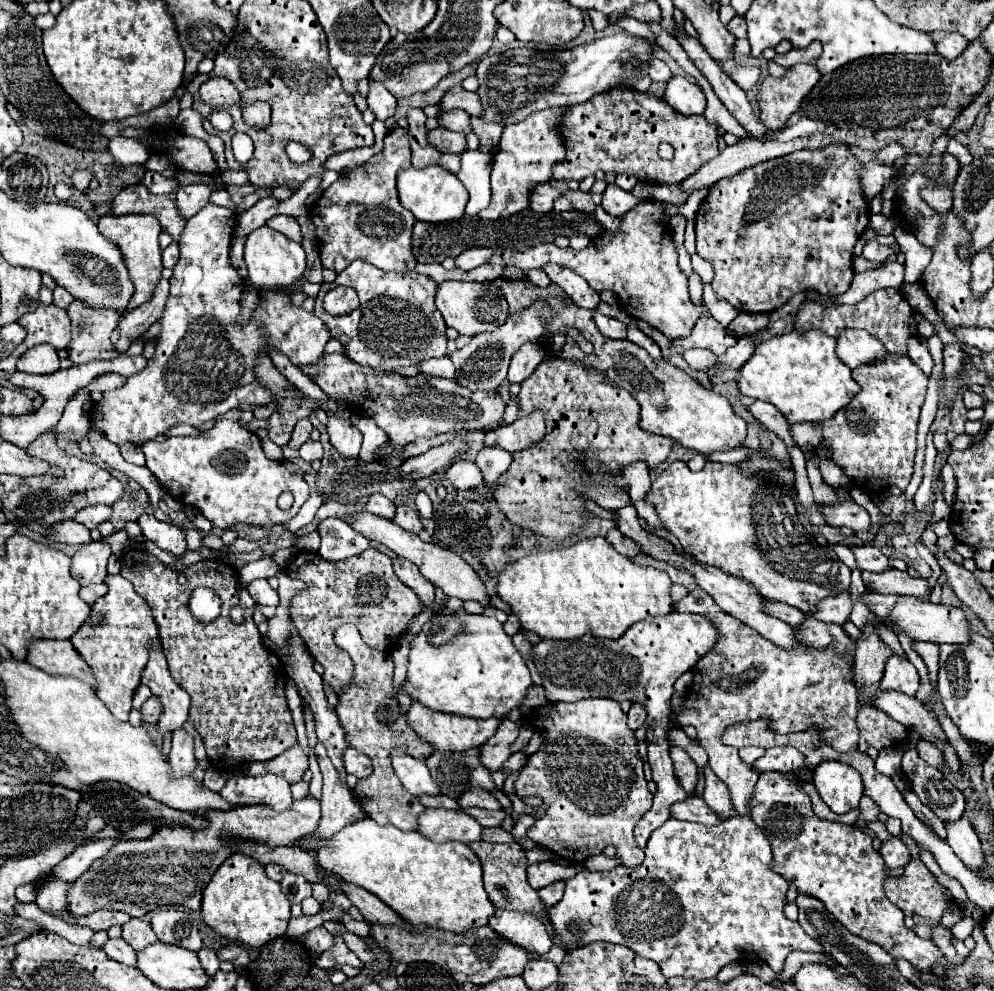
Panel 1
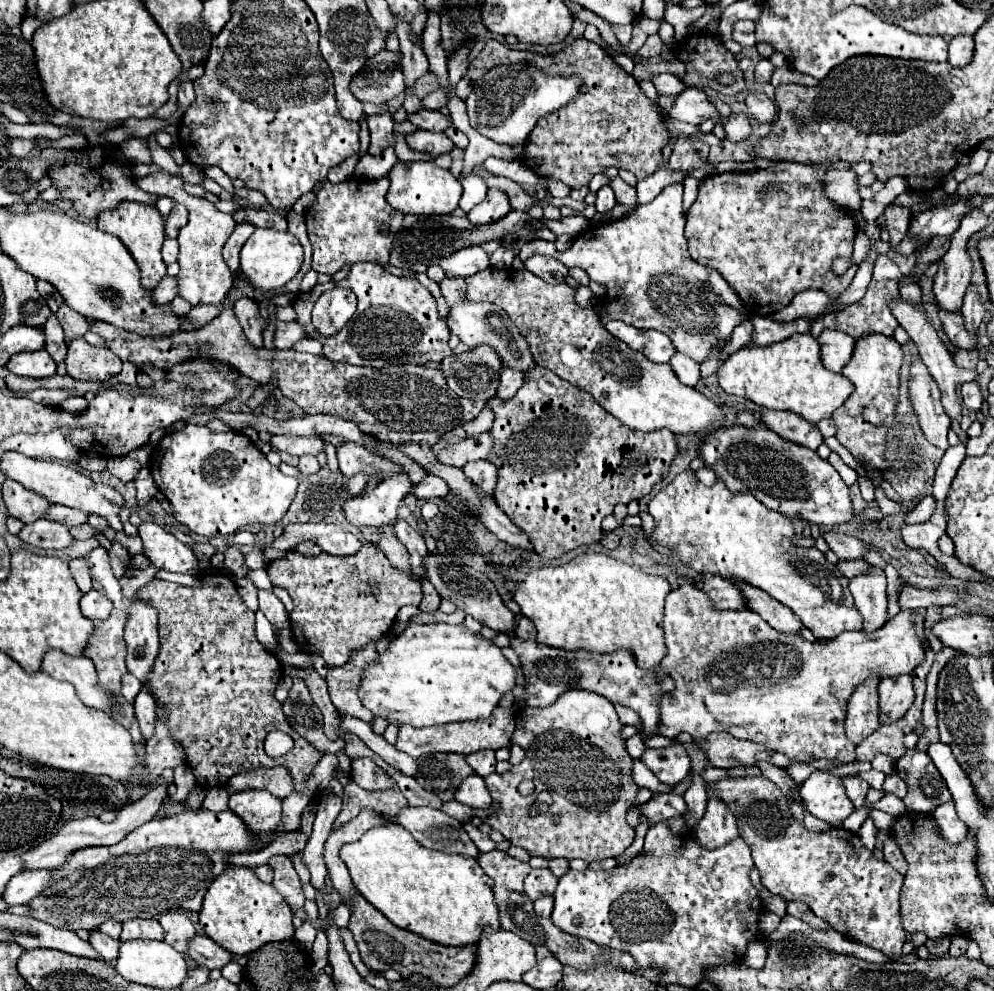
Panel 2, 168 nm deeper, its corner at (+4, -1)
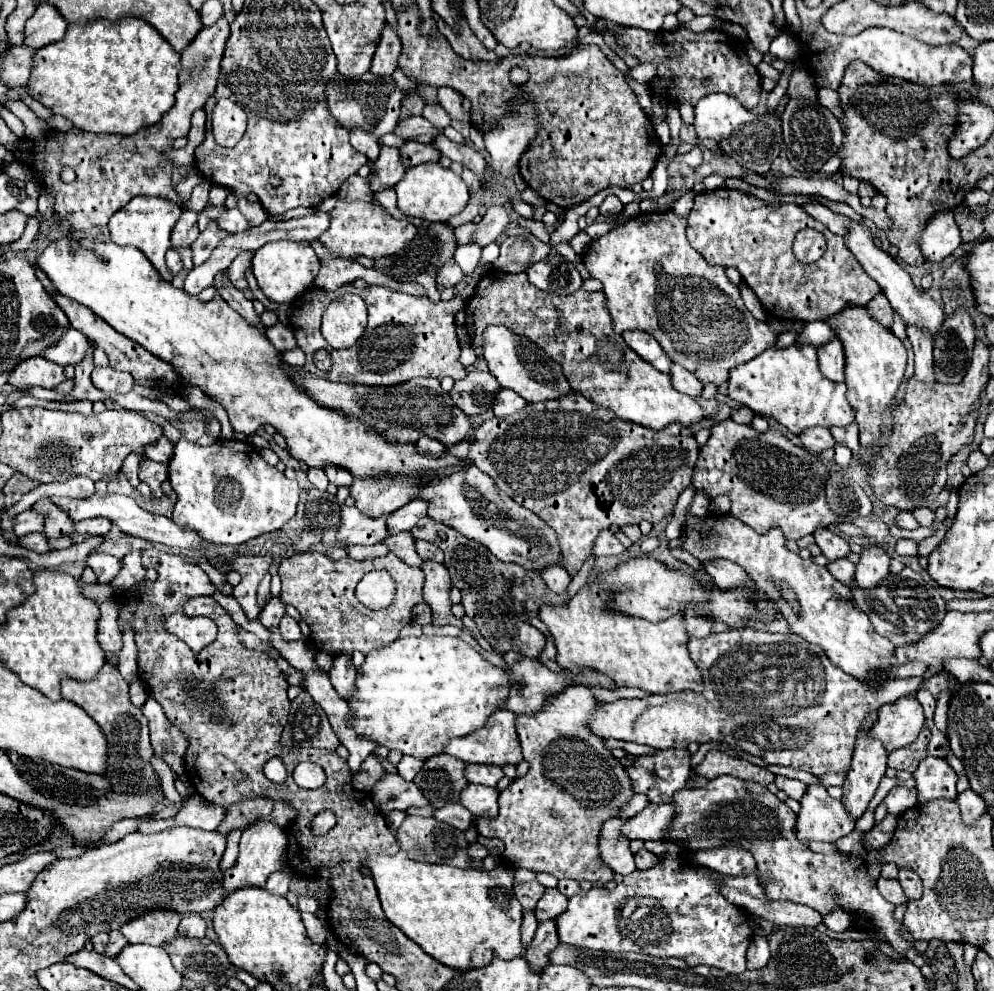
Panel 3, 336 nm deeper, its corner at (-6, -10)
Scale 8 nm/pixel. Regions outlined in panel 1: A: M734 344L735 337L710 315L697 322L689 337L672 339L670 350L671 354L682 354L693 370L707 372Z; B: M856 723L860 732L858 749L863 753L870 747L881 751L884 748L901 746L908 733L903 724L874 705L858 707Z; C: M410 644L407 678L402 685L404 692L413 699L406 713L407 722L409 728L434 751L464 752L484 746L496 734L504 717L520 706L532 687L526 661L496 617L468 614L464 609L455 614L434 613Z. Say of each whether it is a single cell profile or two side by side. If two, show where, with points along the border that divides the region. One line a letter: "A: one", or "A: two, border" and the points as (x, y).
A: two, border (682, 355), (690, 347), (700, 347), (707, 348), (718, 356)
B: one
C: two, border (413, 701), (441, 712), (477, 718), (503, 718)

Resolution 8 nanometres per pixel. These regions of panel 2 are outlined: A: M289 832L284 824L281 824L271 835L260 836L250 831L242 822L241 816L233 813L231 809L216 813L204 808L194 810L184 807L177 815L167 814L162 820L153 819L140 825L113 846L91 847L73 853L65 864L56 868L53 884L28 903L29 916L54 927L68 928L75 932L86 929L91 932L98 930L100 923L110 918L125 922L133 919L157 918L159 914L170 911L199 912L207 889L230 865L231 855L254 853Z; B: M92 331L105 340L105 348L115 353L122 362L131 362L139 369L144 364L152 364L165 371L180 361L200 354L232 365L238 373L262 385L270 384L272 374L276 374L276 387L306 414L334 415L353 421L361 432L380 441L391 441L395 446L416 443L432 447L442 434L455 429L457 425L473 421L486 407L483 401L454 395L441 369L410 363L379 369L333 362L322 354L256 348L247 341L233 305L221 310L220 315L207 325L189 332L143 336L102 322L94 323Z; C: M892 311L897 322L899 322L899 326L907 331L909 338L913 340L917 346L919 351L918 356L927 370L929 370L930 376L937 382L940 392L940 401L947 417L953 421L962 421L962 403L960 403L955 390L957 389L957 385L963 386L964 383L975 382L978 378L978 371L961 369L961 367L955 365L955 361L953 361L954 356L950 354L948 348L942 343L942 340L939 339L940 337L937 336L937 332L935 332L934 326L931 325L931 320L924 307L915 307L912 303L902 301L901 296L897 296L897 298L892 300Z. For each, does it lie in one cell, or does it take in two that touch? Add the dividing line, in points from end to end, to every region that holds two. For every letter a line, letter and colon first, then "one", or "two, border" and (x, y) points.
A: one
B: one
C: one

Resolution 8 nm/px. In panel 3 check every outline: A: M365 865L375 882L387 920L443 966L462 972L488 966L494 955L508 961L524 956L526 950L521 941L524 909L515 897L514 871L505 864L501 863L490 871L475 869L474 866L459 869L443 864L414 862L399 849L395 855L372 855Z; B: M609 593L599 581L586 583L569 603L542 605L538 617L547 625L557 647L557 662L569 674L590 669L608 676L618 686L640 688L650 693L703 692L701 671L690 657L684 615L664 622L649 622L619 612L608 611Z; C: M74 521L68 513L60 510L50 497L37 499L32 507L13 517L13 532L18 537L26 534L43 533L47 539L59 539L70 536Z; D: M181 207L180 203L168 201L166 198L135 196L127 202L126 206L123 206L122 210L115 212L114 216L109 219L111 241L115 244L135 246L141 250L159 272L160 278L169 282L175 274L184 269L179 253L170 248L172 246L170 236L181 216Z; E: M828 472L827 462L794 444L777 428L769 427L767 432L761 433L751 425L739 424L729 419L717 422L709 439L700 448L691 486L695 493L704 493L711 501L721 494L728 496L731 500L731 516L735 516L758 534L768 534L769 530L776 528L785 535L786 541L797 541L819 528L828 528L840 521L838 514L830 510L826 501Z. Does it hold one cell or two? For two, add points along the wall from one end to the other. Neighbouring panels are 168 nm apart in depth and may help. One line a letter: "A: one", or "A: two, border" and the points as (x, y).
A: one
B: one
C: two, border (31, 507), (43, 519), (42, 532)
D: two, border (170, 249), (165, 253), (164, 259), (167, 269), (173, 275)
E: one

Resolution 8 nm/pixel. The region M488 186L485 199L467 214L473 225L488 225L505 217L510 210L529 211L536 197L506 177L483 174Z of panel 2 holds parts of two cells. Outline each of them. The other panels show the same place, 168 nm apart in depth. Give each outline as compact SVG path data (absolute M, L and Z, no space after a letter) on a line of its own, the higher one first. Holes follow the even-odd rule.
M483 174L488 188L496 188L505 191L508 195L512 210L529 211L535 204L536 197L529 195L521 185L510 181L506 177Z
M488 188L485 199L475 205L467 214L467 219L473 225L488 225L499 221L512 210L508 195L505 191L496 188Z

